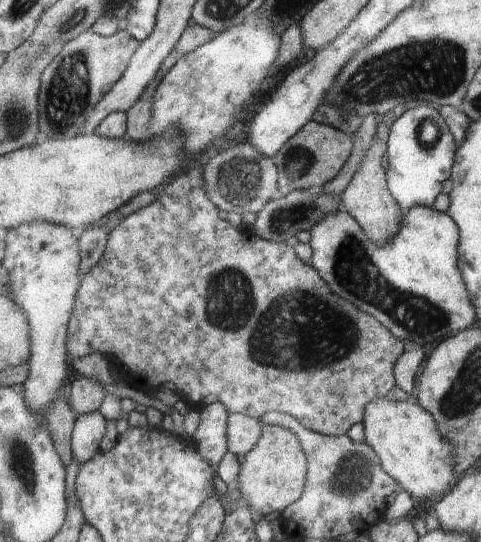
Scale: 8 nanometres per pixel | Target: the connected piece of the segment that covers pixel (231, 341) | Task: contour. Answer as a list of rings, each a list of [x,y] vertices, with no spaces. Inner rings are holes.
[[[203,164],[172,179],[157,196],[159,199],[157,203],[129,215],[110,233],[109,249],[106,249],[101,263],[85,277],[81,295],[77,301],[79,305],[73,311],[68,333],[70,359],[83,359],[88,358],[89,355],[103,353],[115,363],[116,367],[120,368],[122,380],[129,383],[135,392],[144,391],[151,394],[155,390],[159,391],[166,387],[181,387],[181,391],[189,395],[187,399],[189,401],[193,399],[193,404],[200,412],[205,406],[215,402],[225,405],[229,414],[239,413],[254,418],[259,418],[268,412],[281,412],[296,416],[309,431],[327,433],[328,436],[345,436],[351,425],[364,421],[368,404],[385,398],[392,391],[391,387],[396,385],[395,365],[400,355],[404,353],[406,344],[403,340],[397,339],[397,336],[393,335],[384,324],[379,323],[375,317],[361,312],[360,309],[359,311],[353,309],[354,305],[351,305],[349,301],[343,301],[339,295],[331,293],[320,272],[313,269],[313,266],[299,261],[292,246],[287,247],[285,243],[273,243],[273,241],[261,239],[253,235],[251,231],[243,233],[235,229],[231,223],[221,221],[217,217],[219,208],[207,195],[206,185],[205,164]],[[237,263],[239,263],[239,273],[243,273],[241,275],[243,279],[237,279],[237,271],[229,271],[229,269],[237,269]]]

